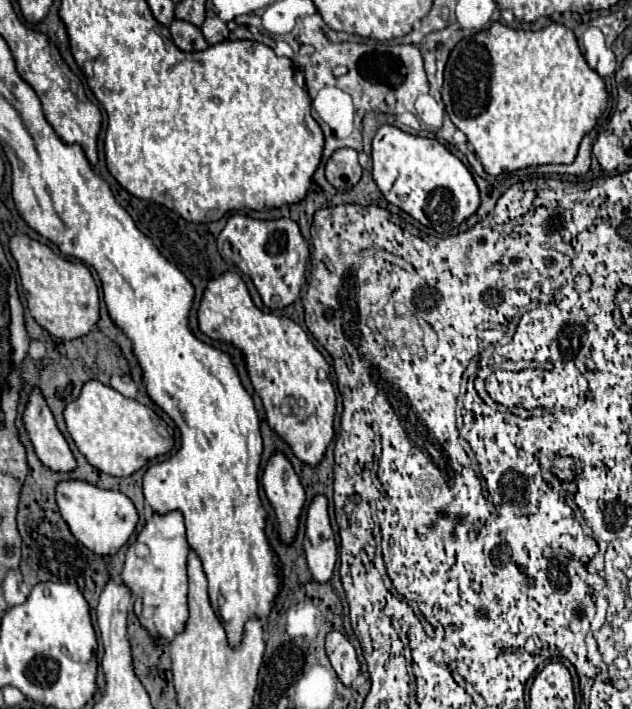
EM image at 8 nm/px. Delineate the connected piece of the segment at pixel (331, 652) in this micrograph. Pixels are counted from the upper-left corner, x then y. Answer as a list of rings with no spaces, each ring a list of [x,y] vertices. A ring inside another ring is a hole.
[[[330,632],[326,636],[326,654],[344,686],[350,686],[352,680],[360,674],[360,664],[356,650],[342,632]]]

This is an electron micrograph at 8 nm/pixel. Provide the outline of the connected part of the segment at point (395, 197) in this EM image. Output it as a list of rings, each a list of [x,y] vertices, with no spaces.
[[[386,124],[372,140],[372,162],[374,182],[384,198],[440,234],[458,228],[480,206],[480,192],[470,170],[438,140],[414,136]]]

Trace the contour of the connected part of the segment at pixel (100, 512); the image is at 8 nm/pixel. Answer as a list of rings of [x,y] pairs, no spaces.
[[[64,480],[56,486],[56,502],[72,534],[94,554],[114,554],[134,532],[138,512],[128,496],[116,490],[104,490],[84,480]]]

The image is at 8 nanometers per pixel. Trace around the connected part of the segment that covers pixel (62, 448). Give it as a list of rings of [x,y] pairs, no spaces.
[[[32,388],[28,404],[22,412],[22,424],[44,466],[54,472],[70,472],[76,468],[74,454],[70,452],[68,442],[60,434],[40,388]]]

